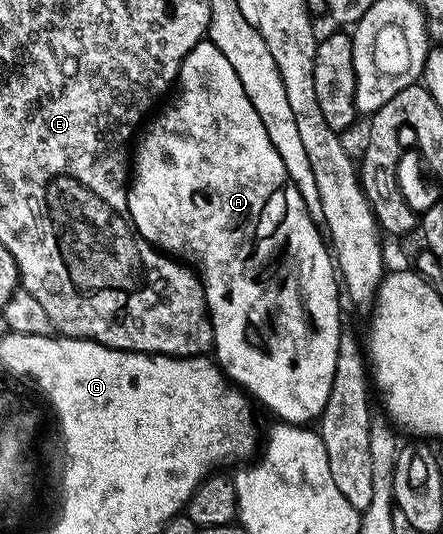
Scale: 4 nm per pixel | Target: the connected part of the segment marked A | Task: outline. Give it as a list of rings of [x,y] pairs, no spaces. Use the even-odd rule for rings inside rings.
[[[202,41],[187,53],[187,57],[181,63],[180,87],[181,92],[178,93],[177,100],[170,107],[162,106],[152,116],[153,127],[147,128],[142,133],[141,140],[139,140],[140,135],[136,140],[137,151],[135,147],[135,154],[131,159],[131,186],[128,188],[129,216],[133,218],[133,226],[148,243],[170,256],[184,257],[199,272],[201,284],[205,286],[205,306],[209,318],[213,320],[212,350],[217,351],[215,362],[225,372],[225,378],[242,388],[245,394],[256,400],[258,404],[261,402],[271,414],[277,415],[273,417],[280,422],[312,424],[312,419],[313,422],[320,420],[323,409],[327,405],[327,397],[331,393],[331,381],[335,377],[335,357],[343,330],[342,296],[339,294],[339,275],[335,270],[335,260],[318,224],[310,217],[301,194],[289,182],[283,157],[279,157],[275,145],[271,145],[271,137],[267,137],[267,129],[263,129],[263,121],[259,121],[259,113],[255,113],[255,105],[247,101],[247,93],[243,93],[243,85],[239,85],[239,76],[235,73],[235,69],[231,69],[231,61],[227,61],[227,57],[219,53],[215,44]]]

